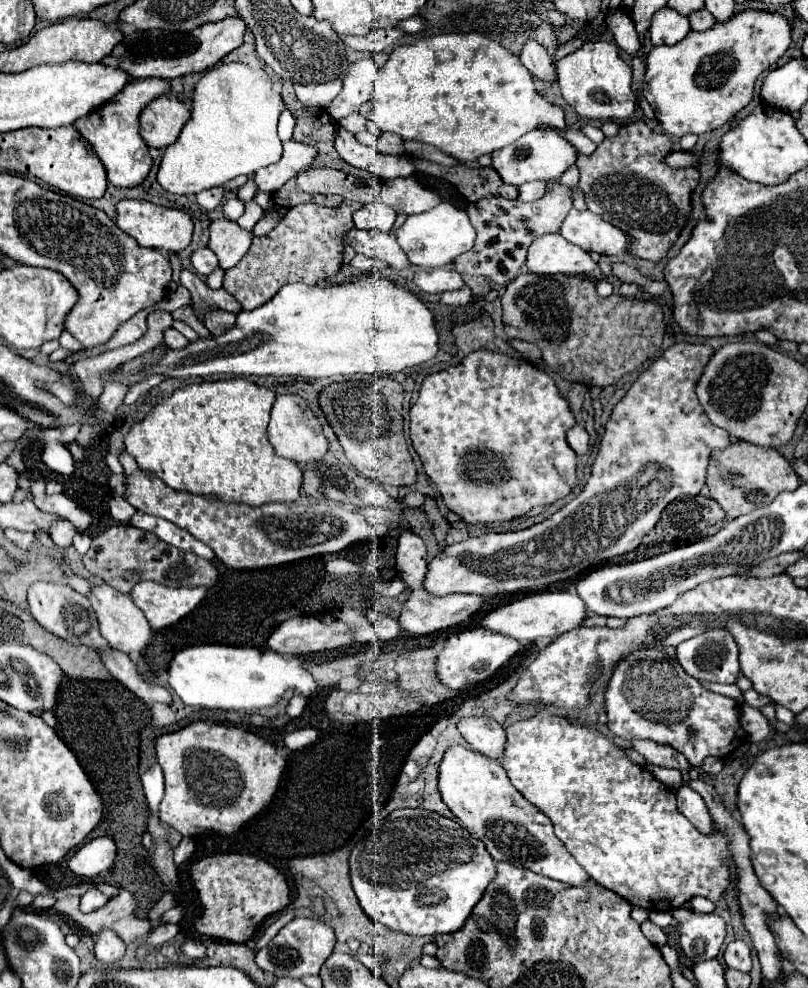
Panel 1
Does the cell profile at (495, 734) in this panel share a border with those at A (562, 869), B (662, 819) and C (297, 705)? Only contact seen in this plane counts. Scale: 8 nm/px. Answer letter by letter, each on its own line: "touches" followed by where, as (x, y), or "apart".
A: touches (483, 754)
B: touches (504, 745)
C: apart

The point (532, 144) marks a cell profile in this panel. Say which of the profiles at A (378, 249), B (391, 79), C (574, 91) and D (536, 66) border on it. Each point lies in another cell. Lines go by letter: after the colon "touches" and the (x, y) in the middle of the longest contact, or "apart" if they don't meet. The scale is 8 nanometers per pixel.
A: apart
B: touches (513, 141)
C: apart
D: apart

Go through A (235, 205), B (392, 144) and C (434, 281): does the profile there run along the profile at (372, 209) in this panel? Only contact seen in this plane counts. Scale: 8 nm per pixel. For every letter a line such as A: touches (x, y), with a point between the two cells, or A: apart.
A: apart
B: apart
C: apart

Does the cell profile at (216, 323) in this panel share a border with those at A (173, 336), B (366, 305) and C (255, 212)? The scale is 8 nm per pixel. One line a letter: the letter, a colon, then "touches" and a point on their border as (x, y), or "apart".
A: apart
B: touches (229, 328)
C: apart

